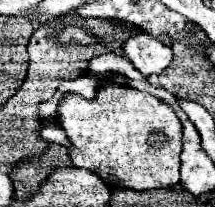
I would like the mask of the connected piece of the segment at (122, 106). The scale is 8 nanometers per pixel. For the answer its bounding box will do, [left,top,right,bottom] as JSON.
[58,85,182,189]

